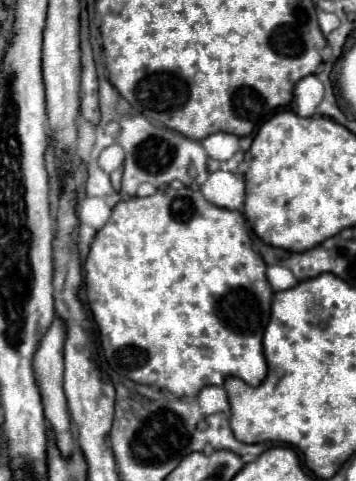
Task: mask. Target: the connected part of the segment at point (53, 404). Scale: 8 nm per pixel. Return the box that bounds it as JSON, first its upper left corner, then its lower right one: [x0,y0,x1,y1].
[33,318,77,456]

